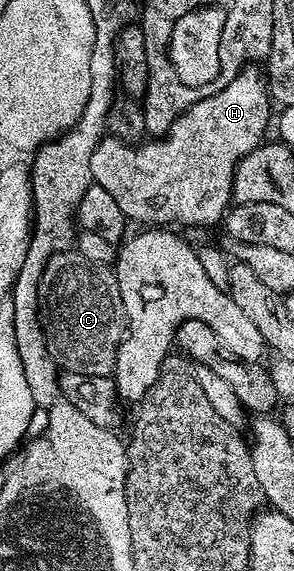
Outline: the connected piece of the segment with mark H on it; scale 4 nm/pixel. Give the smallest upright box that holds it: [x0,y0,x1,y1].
[88,65,274,227]

